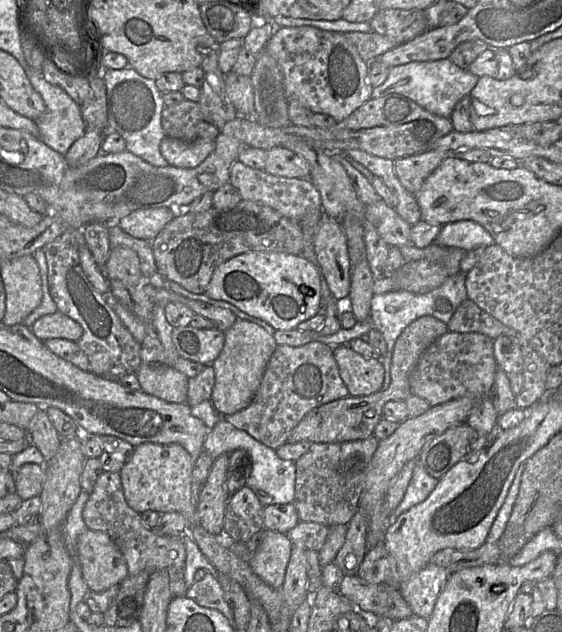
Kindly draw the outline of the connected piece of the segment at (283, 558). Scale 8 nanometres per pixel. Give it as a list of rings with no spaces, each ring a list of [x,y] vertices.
[[[265,529],[252,554],[251,569],[267,585],[281,589],[292,549],[293,543],[286,534]]]

